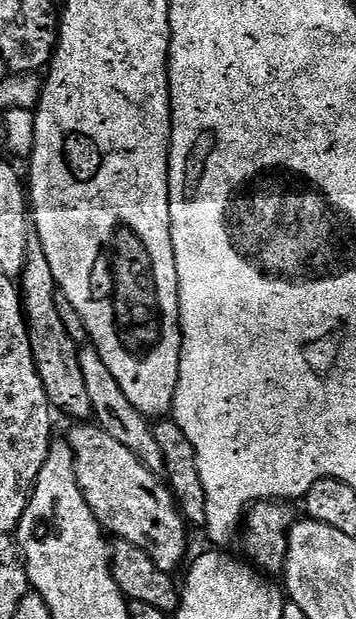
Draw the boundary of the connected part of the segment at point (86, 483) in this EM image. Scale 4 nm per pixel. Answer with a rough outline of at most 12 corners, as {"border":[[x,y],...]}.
{"border":[[98,425],[66,436],[109,536],[172,573],[188,549],[169,488]]}

